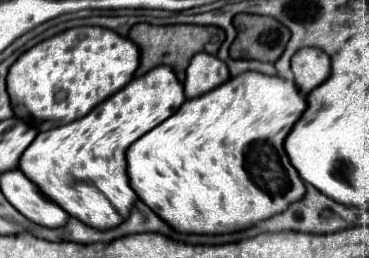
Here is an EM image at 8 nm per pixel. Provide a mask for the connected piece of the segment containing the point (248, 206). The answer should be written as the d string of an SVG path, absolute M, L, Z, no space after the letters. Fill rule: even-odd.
M243 73L197 99L187 99L175 115L137 139L127 151L131 187L171 229L197 235L235 233L253 227L305 195L305 183L291 165L283 141L305 111L305 97L283 77Z

